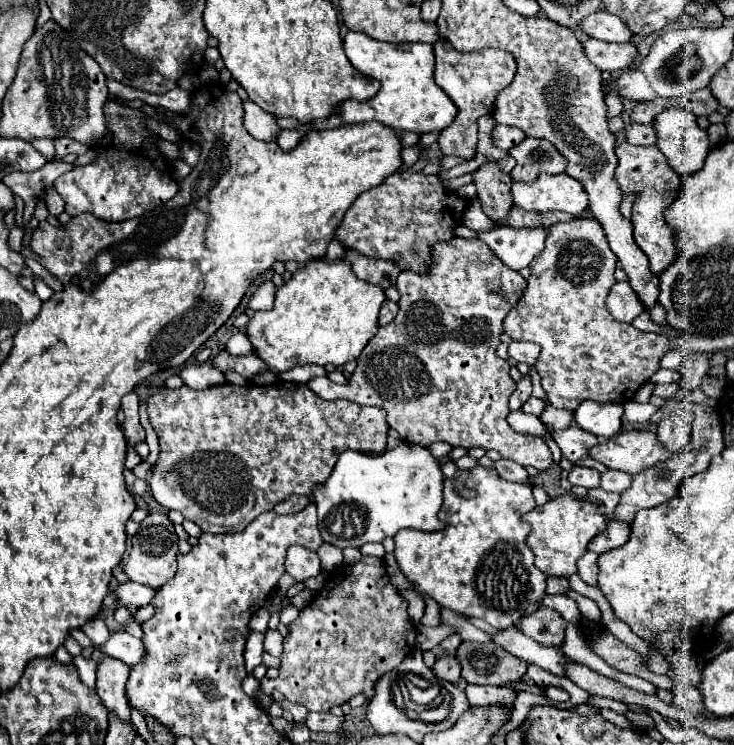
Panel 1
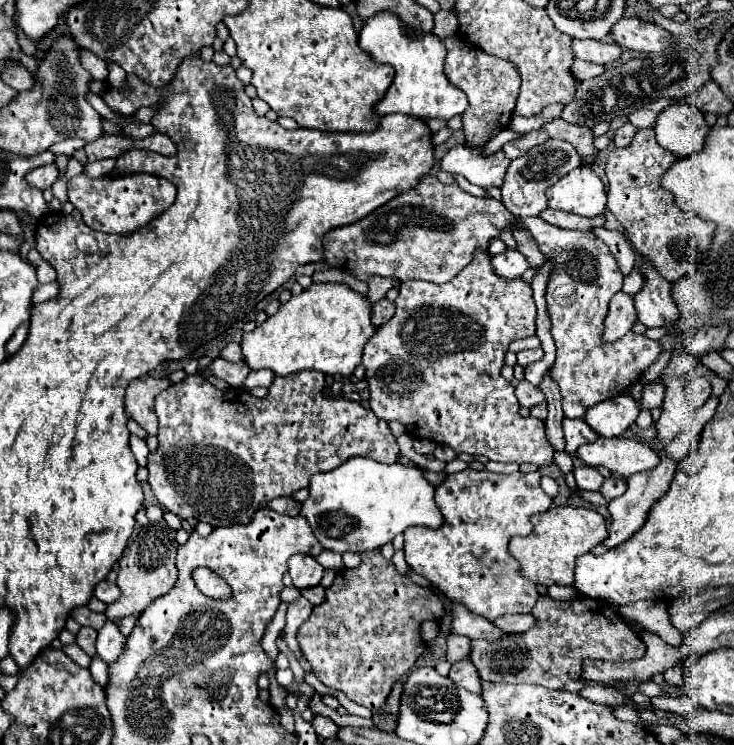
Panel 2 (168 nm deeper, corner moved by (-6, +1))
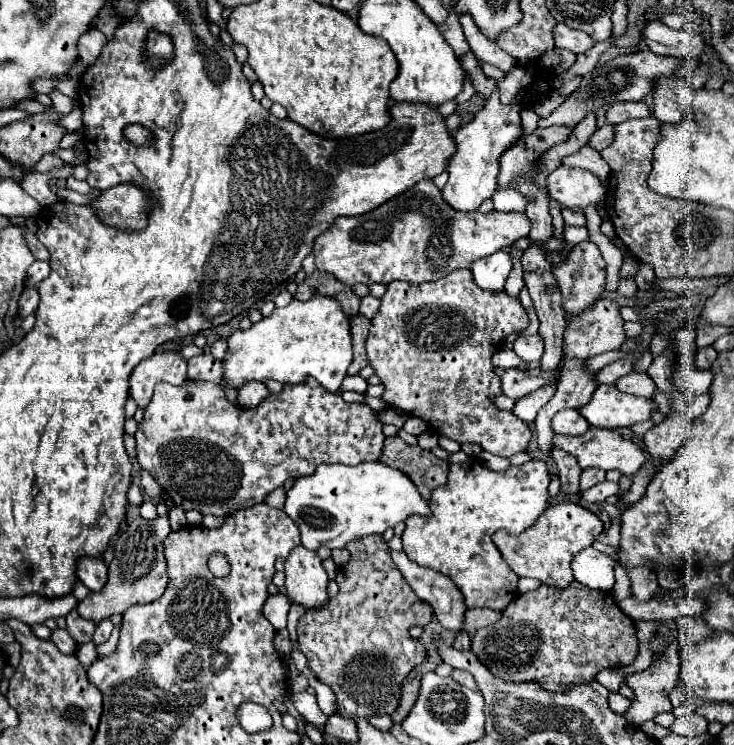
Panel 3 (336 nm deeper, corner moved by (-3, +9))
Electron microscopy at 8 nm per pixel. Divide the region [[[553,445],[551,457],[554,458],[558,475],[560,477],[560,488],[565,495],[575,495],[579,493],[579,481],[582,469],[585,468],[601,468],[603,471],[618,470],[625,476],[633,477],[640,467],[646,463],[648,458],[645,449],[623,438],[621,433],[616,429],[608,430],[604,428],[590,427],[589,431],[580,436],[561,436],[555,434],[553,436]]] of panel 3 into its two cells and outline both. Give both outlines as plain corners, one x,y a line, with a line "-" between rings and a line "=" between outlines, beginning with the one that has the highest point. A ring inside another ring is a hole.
590,427
589,431
580,436
561,436
555,434
553,436
554,447
561,448
562,451
569,452
571,455
578,459
578,465
583,469
585,468
601,468
603,471
618,470
625,476
633,477
640,467
646,463
648,458
645,449
628,440
623,438
621,433
616,432
616,429
608,430
604,428
=
557,447
552,448
551,457
554,458
558,470
561,490
564,491
565,495
579,493
579,481
583,468
578,465
578,459

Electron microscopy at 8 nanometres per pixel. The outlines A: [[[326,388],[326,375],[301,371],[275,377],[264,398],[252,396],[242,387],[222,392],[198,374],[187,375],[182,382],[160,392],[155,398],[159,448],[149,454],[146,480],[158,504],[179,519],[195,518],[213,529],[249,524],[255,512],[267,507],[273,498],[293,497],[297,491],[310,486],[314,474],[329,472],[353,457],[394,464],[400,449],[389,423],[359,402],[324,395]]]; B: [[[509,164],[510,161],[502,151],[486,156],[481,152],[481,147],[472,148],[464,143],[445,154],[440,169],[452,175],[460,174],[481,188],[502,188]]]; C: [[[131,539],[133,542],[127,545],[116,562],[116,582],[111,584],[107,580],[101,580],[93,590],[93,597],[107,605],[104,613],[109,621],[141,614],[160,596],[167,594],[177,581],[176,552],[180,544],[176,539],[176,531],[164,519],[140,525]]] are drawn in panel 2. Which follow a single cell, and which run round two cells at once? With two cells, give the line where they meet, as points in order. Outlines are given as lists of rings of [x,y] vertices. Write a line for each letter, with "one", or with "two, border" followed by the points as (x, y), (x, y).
A: one
B: one
C: two, border (114, 583), (120, 594), (107, 605)

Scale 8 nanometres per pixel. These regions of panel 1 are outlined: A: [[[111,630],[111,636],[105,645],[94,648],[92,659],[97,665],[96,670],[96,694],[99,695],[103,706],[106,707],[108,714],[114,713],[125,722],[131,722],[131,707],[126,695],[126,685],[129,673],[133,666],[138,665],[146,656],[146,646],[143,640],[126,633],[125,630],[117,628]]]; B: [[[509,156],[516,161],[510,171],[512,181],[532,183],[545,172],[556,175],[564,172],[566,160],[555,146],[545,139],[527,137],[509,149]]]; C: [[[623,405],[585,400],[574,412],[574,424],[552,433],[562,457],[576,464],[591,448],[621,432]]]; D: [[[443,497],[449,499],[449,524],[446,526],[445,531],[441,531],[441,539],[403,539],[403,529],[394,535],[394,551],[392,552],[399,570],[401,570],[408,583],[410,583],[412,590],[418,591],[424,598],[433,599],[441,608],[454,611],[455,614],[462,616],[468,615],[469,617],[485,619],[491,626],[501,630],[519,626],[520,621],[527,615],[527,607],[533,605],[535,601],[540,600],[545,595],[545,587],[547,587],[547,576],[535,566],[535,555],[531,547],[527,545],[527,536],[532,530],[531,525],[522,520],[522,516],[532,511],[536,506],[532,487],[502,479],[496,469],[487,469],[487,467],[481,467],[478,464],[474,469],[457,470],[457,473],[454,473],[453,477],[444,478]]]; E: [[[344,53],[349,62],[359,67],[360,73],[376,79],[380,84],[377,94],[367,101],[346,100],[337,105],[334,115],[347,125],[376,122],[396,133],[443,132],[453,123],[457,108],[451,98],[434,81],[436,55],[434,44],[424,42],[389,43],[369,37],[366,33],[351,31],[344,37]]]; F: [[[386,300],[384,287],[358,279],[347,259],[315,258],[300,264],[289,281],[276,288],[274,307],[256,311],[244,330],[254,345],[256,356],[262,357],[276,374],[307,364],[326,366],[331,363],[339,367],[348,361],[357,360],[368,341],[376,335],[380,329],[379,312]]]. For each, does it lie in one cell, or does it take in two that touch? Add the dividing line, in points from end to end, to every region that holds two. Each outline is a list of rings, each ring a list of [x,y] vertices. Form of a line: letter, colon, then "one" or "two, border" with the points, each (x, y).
A: two, border (100, 647), (102, 652), (119, 658), (132, 667)
B: one
C: two, border (574, 424), (595, 434), (601, 440)
D: one
E: one
F: one

